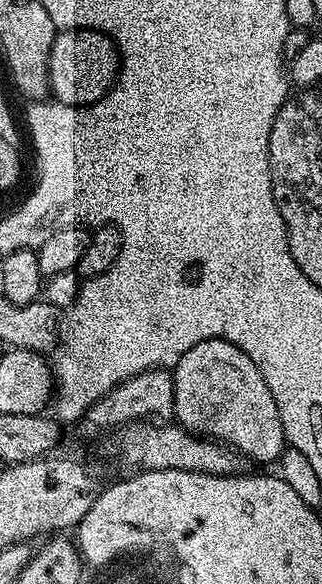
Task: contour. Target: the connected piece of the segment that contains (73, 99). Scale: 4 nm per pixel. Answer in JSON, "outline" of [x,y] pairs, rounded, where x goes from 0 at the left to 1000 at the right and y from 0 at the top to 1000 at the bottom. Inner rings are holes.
{"outline":[[[180,51],[155,91],[155,159],[205,185],[283,182],[339,158],[354,146],[373,101],[366,80],[307,51]]]}

